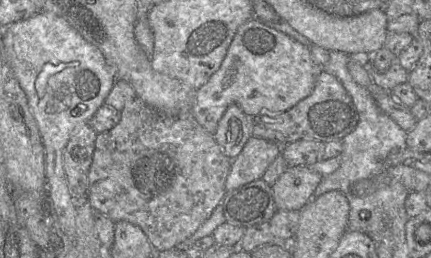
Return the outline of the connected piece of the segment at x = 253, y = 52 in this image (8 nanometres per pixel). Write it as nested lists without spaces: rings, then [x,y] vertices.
[[[253,18],[237,29],[219,69],[203,86],[195,90],[191,112],[196,121],[214,135],[220,119],[230,105],[239,106],[249,117],[285,112],[312,93],[316,77],[321,71],[323,69],[313,61],[308,46]]]

